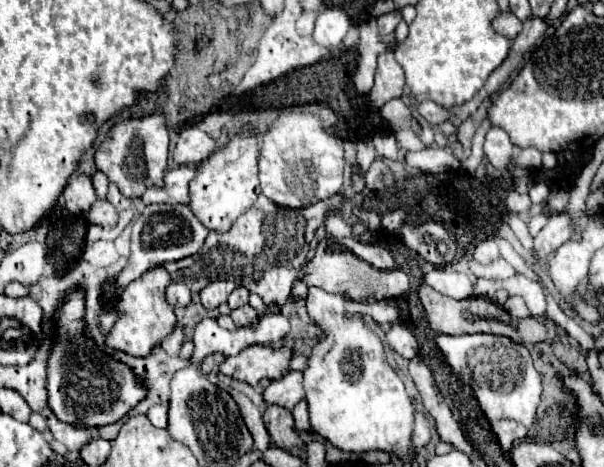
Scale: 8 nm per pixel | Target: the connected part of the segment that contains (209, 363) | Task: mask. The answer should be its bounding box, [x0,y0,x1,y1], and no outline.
[202,353,224,373]

